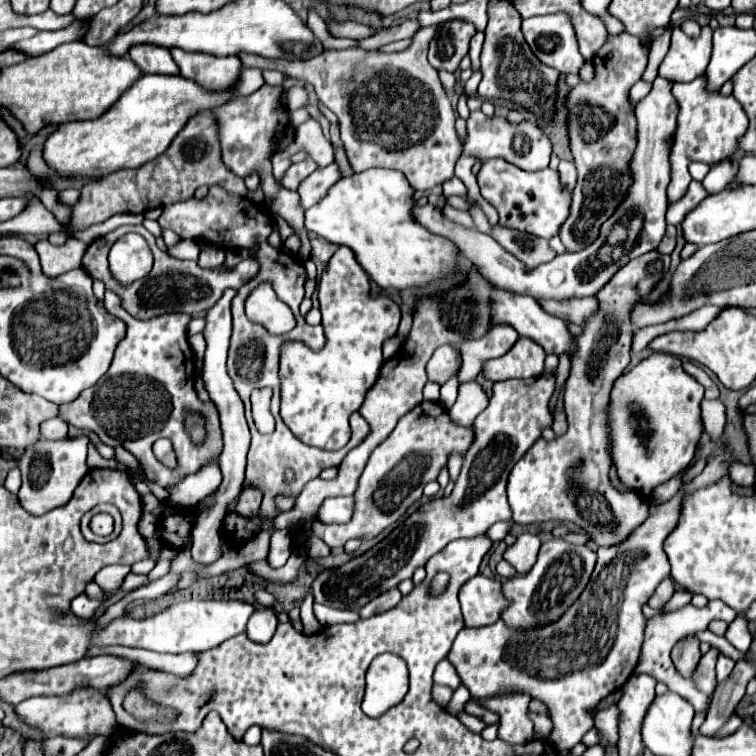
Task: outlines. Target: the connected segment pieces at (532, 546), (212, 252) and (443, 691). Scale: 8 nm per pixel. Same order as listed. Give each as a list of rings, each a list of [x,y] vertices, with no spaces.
[[[522,533],[518,541],[506,549],[504,559],[512,563],[518,573],[528,573],[536,563],[538,549],[540,549],[540,537],[532,533]]]
[[[212,245],[212,247],[206,249],[206,253],[202,251],[202,255],[198,259],[198,265],[202,269],[218,269],[222,265],[222,261],[224,261],[224,251],[220,247]]]
[[[432,685],[432,699],[440,707],[446,707],[448,701],[452,699],[452,689],[450,687],[444,687],[444,685]]]

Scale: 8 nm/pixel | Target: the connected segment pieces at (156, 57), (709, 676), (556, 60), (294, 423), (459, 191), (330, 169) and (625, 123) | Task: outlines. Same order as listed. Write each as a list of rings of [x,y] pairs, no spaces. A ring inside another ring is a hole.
[[[136,45],[134,49],[130,49],[128,55],[140,67],[142,73],[164,73],[164,75],[180,73],[168,49],[156,45]]]
[[[710,647],[710,651],[700,657],[700,663],[696,665],[696,669],[690,677],[694,687],[706,695],[712,695],[712,691],[716,687],[716,671],[714,671],[716,659],[718,659],[718,649]]]
[[[566,13],[530,17],[522,21],[522,35],[532,53],[548,67],[564,73],[578,73],[584,57],[578,51],[578,41]]]
[[[340,247],[330,259],[318,289],[322,325],[328,339],[324,349],[312,351],[302,343],[286,343],[282,347],[280,415],[288,429],[306,445],[340,449],[348,443],[348,419],[360,409],[366,391],[378,377],[378,369],[384,361],[384,339],[398,331],[400,307],[390,297],[370,297],[368,291],[368,275],[356,261],[354,251],[350,247]]]
[[[454,177],[444,183],[444,195],[460,195],[462,197],[462,195],[466,195],[466,185],[458,177]]]
[[[336,163],[310,173],[310,177],[306,177],[298,187],[300,207],[308,209],[310,205],[318,203],[338,179],[340,179],[340,171],[338,171]]]
[[[616,35],[612,45],[602,45],[594,55],[594,79],[590,83],[580,81],[566,95],[568,139],[578,169],[570,217],[560,229],[566,251],[582,251],[588,247],[598,237],[602,223],[614,215],[616,207],[628,195],[632,185],[630,159],[636,149],[636,117],[628,93],[642,79],[646,63],[648,55],[638,37]]]

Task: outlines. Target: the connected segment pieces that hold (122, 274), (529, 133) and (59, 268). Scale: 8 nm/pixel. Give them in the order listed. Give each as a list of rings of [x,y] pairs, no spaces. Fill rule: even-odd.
[[[128,233],[116,245],[112,245],[108,261],[110,271],[120,283],[142,279],[152,269],[152,253],[146,241],[136,233]]]
[[[472,111],[470,117],[466,119],[466,139],[464,139],[464,155],[478,157],[478,159],[494,159],[502,157],[520,169],[534,171],[542,169],[549,163],[549,167],[556,170],[560,159],[552,153],[552,143],[542,131],[542,127],[534,121],[520,121],[520,123],[510,123],[506,117],[498,115],[484,115],[482,111]],[[550,153],[551,159],[550,159]]]
[[[72,237],[60,247],[48,243],[46,239],[42,239],[34,245],[36,253],[40,255],[42,269],[50,277],[56,277],[56,275],[62,275],[62,273],[66,273],[74,267],[80,267],[86,247],[88,245],[84,241],[78,241],[78,239],[72,239]]]

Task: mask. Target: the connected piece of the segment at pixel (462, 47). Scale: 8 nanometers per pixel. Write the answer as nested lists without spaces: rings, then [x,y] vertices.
[[[454,19],[440,23],[428,49],[430,65],[434,69],[446,69],[454,73],[460,65],[460,59],[468,53],[468,43],[474,33],[476,29],[468,21]]]

